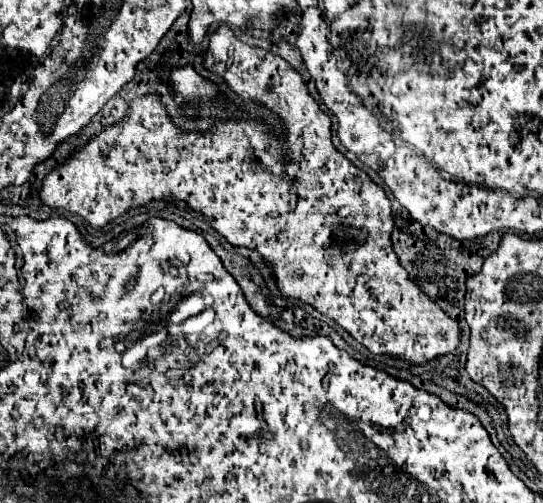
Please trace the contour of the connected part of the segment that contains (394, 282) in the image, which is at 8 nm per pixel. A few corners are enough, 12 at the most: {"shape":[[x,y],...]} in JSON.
{"shape":[[285,59],[205,65],[283,119],[181,133],[155,95],[45,177],[95,229],[185,201],[285,297],[417,365],[459,323]]}

